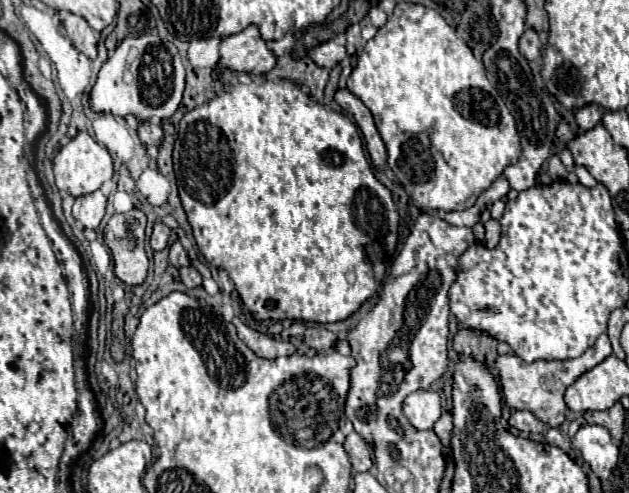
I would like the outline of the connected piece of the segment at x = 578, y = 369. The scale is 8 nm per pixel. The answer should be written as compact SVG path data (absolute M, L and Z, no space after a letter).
M602 334L596 344L586 350L580 358L574 360L562 360L562 362L522 362L522 358L518 358L516 354L504 354L498 356L496 360L496 368L500 374L500 384L502 384L502 396L506 406L514 408L514 410L530 410L532 414L536 414L542 422L546 422L550 428L558 428L564 418L566 418L566 400L564 400L564 392L570 384L574 384L584 372L592 370L596 364L600 364L602 360L606 360L608 356L612 356L612 346L608 340L608 334Z

